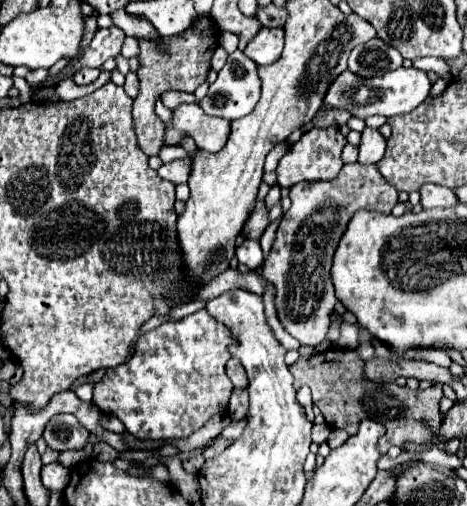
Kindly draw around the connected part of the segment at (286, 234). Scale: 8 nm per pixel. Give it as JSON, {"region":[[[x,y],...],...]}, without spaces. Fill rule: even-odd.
{"region":[[[356,162],[356,164],[344,164],[340,174],[330,182],[294,184],[290,188],[290,200],[292,200],[292,206],[282,216],[282,222],[276,230],[272,252],[268,260],[264,262],[264,278],[276,286],[276,310],[278,310],[278,320],[284,326],[284,330],[292,334],[300,344],[316,346],[326,338],[328,324],[330,324],[328,314],[334,310],[334,304],[336,304],[334,286],[330,280],[330,266],[332,266],[332,256],[334,256],[340,236],[344,234],[352,214],[360,208],[380,210],[382,214],[390,214],[398,202],[398,192],[394,186],[382,180],[380,172],[374,166],[362,166]]]}

